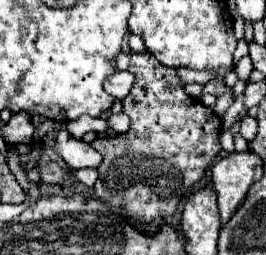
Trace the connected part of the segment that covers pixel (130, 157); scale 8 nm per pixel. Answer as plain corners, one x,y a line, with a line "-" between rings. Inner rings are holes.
132,54
128,70
136,76
132,92
124,98
124,112
132,124
126,134
92,142
102,154
94,194
102,202
128,212
132,220
148,224
170,218
182,196
190,194
190,188
204,178
206,168
216,162
222,150
218,142
222,120
198,98
184,94
176,68
158,64
154,56

